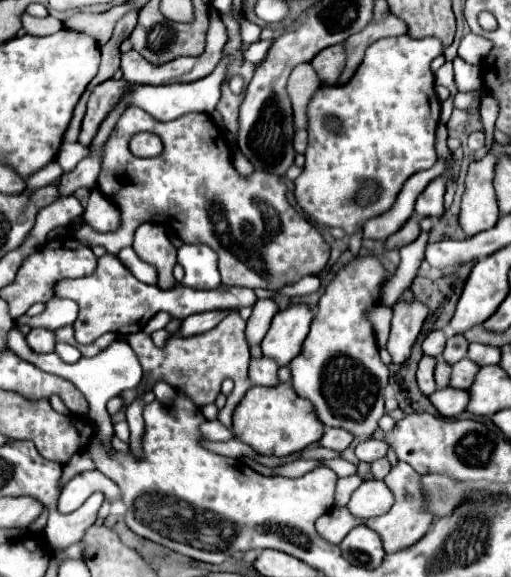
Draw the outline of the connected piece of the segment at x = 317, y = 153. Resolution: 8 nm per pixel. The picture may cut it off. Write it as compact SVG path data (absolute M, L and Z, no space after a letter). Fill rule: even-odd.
M394 36L382 38L374 42L364 56L364 62L358 66L356 74L350 82L342 86L322 86L312 102L308 104L308 150L312 148L312 156L306 156L304 172L296 178L294 196L300 208L324 226L342 228L348 236L356 232L356 228L364 226L364 222L376 214L384 214L394 204L402 184L416 174L418 170L426 170L436 162L436 126L440 122L440 100L434 92L434 74L430 70L430 62L444 52L444 46L438 38L422 38L416 40L412 36ZM338 118L344 122L344 130L334 132L328 128L328 120ZM374 180L378 184L378 198L370 206L358 206L356 194L362 190L362 182Z

